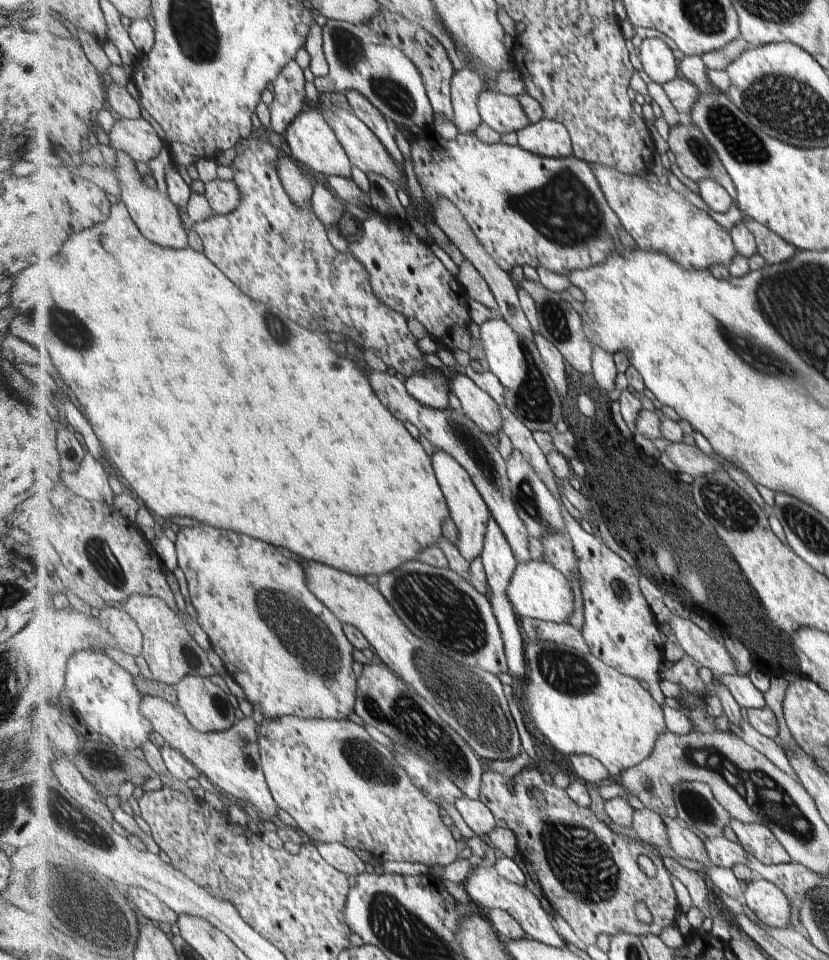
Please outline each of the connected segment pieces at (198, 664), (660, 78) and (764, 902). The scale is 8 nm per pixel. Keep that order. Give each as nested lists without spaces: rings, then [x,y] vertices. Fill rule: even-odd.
[[[134,595],[122,607],[142,634],[142,655],[153,678],[166,686],[175,686],[189,675],[210,677],[217,674],[215,666],[209,662],[204,648],[193,639],[191,632],[163,598],[157,596]]]
[[[659,38],[642,40],[637,54],[640,57],[642,71],[653,82],[665,86],[677,77],[679,60],[675,58],[665,40]]]
[[[757,877],[747,883],[742,902],[768,926],[778,928],[792,926],[791,900],[773,882]]]

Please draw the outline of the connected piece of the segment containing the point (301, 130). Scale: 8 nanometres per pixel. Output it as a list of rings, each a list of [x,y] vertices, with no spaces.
[[[306,107],[289,126],[284,136],[292,157],[304,167],[329,177],[350,177],[352,162],[344,150],[343,144],[337,139],[336,132],[329,127],[328,120],[312,107]]]

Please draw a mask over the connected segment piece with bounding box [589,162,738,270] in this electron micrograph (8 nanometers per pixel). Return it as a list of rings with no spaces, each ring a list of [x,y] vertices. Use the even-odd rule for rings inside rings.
[[[601,162],[589,164],[621,226],[641,249],[663,252],[684,268],[695,270],[711,270],[714,265],[730,266],[738,255],[731,234],[671,186],[663,186],[650,176],[620,172]]]

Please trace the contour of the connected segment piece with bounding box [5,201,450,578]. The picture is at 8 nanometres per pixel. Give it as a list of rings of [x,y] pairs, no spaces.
[[[121,201],[115,204],[111,208],[112,214],[103,223],[96,225],[94,228],[74,233],[68,242],[64,245],[64,250],[53,258],[52,261],[39,260],[39,262],[33,262],[30,266],[27,266],[24,270],[21,270],[15,277],[11,278],[10,288],[7,290],[7,298],[9,299],[9,307],[15,310],[15,316],[9,320],[7,331],[5,334],[11,336],[11,339],[16,346],[18,353],[22,355],[24,361],[35,364],[37,367],[49,368],[50,372],[54,377],[63,385],[64,388],[68,388],[73,395],[77,398],[81,405],[81,409],[84,409],[82,414],[84,418],[91,424],[95,435],[98,437],[100,444],[102,445],[105,456],[112,462],[113,466],[120,471],[119,478],[124,479],[128,484],[132,492],[135,492],[141,502],[147,506],[148,510],[158,519],[168,519],[170,517],[188,517],[196,519],[200,523],[205,525],[212,525],[219,529],[228,529],[248,535],[252,538],[260,539],[261,541],[270,543],[271,545],[277,546],[284,549],[285,551],[296,556],[298,559],[305,562],[317,562],[331,566],[332,568],[344,571],[359,577],[369,576],[375,574],[379,576],[391,573],[393,570],[400,568],[405,565],[408,561],[418,560],[423,550],[437,545],[436,543],[442,538],[441,535],[441,524],[445,518],[450,517],[450,511],[448,508],[448,502],[445,499],[444,492],[441,491],[440,483],[436,478],[436,472],[432,466],[432,458],[429,458],[429,454],[425,452],[425,448],[421,446],[419,440],[415,440],[405,424],[397,419],[387,407],[381,403],[381,400],[377,397],[375,390],[372,388],[372,384],[369,383],[366,367],[359,360],[357,355],[353,357],[341,358],[327,342],[323,342],[323,338],[311,330],[305,330],[303,326],[297,326],[295,322],[291,322],[285,314],[281,314],[279,310],[273,310],[271,306],[265,306],[261,302],[255,302],[253,298],[249,298],[247,294],[243,294],[231,279],[212,262],[201,251],[197,251],[191,248],[187,249],[173,249],[172,247],[163,247],[156,243],[150,242],[141,233],[137,224],[133,221],[131,214],[128,212],[128,208],[125,207]]]

